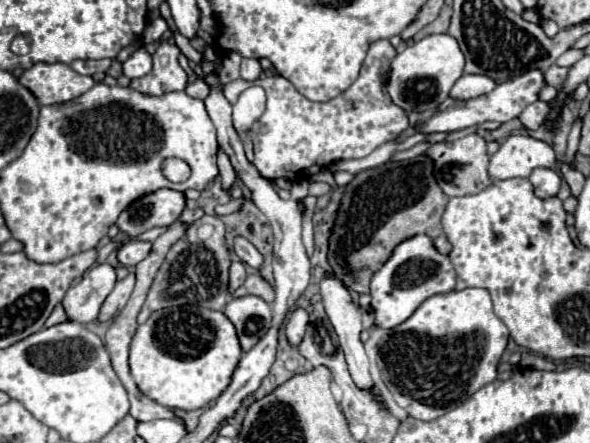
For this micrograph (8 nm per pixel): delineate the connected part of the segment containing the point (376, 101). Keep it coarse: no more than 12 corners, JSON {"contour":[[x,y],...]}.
{"contour":[[369,47],[327,103],[282,75],[257,79],[251,129],[265,179],[309,179],[409,127],[387,93],[397,51]]}

